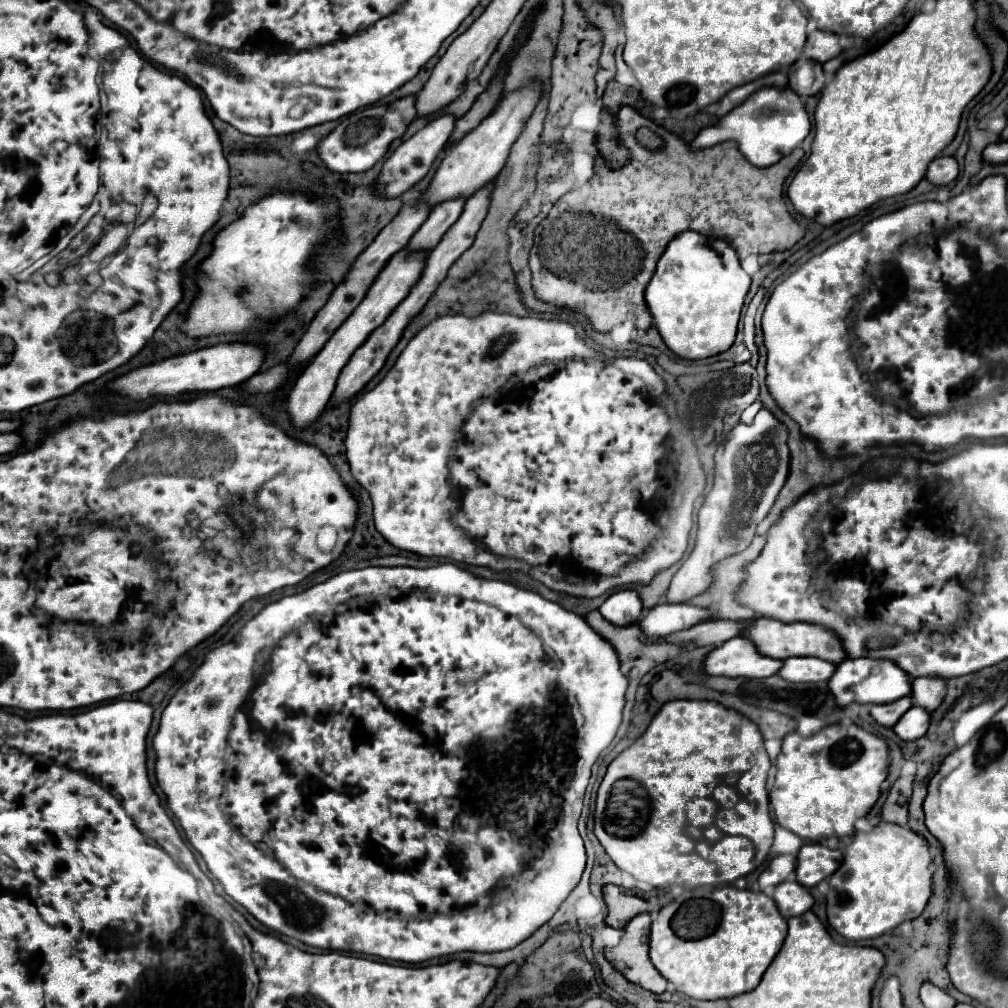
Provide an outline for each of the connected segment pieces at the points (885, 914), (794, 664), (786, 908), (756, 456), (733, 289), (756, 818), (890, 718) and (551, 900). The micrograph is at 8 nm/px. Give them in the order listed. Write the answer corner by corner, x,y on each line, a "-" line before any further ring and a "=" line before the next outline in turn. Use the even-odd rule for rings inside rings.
867,817
858,819
850,843
844,848
840,868
830,876
830,890
826,894
826,914
828,924
846,940
870,940
894,930
904,920
914,920
922,914
928,898
932,896
932,856
928,852
928,842
924,836
906,830
898,824
880,822
866,830
=
812,656
802,658
790,658
784,660
782,672
778,672
784,680
790,682
806,682
806,680
830,680
834,674
836,664
830,664
826,660
818,660
=
782,882
776,886
774,902
784,918
792,918
792,916
800,916
800,914
808,912
814,904
814,898
808,892
808,888
804,888
802,884
=
762,408
756,414
754,424
740,422
732,428
728,440
718,446
714,486
706,494
706,500
698,512
696,546
670,582
666,592
668,604
684,604
704,594
714,582
712,566
750,546
756,534
756,526
768,516
788,476
790,452
786,438
786,426
=
682,232
666,246
644,296
666,346
680,358
698,360
732,346
748,288
750,276
742,270
736,250
726,240
=
672,700
666,702
658,714
652,718
648,730
622,754
618,754
612,764
608,766
608,772
598,788
598,798
596,798
596,826
594,834
604,846
606,854
612,858
612,862
632,874
638,882
650,884
654,888
668,888
668,886
704,886
704,884
724,884
724,882
734,882
736,878
742,878
756,870
768,856
772,840
774,840
774,824
770,818
770,802
768,802
768,792
766,792
766,780
768,780
768,768
770,760
764,750
764,738
758,730
758,726
742,716
740,712
726,708
718,702
710,700
=
904,696
896,702
890,702
890,704
874,704
870,708
874,720
882,726
894,726
904,712
908,712
912,708
912,698
910,696
=
452,562
430,568
396,566
348,570
302,594
268,604
230,644
208,652
204,664
172,696
162,714
160,730
154,736
154,750
158,754
156,780
168,796
168,806
178,816
190,844
204,856
210,872
224,886
224,892
264,926
314,948
362,952
410,964
466,950
498,952
518,946
546,924
582,878
586,852
577,828
582,796
590,780
592,764
618,732
626,686
614,648
610,648
584,618
544,600
536,592
500,580
476,578
468,568
-
254,664
264,666
260,686
254,684
-
572,704
578,706
576,712
-
232,718
252,720
252,730
232,728
-
474,906
478,906
478,914
470,912

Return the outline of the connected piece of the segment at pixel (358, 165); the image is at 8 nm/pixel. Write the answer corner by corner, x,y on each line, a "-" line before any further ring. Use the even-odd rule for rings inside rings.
414,96
396,100
388,106
372,106
362,112
354,112
346,116
324,140
318,142
316,152
322,160
322,164
330,172
338,174
348,174
348,172
366,172
370,170
388,150
392,140
400,138
408,124
414,120

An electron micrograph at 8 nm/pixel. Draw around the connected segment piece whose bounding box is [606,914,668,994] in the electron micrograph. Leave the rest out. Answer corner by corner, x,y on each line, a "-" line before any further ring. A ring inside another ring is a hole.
638,914
624,928
624,936
618,946
606,948
606,960
622,972
632,984
638,984
654,994
666,990
666,980
648,958
648,940
650,940
650,914

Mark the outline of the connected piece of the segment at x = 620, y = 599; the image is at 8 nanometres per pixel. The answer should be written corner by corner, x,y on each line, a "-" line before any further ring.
622,590
612,594
602,606
600,614
614,626
626,626
626,624
636,624
638,616
642,614
642,602
636,592
632,590

